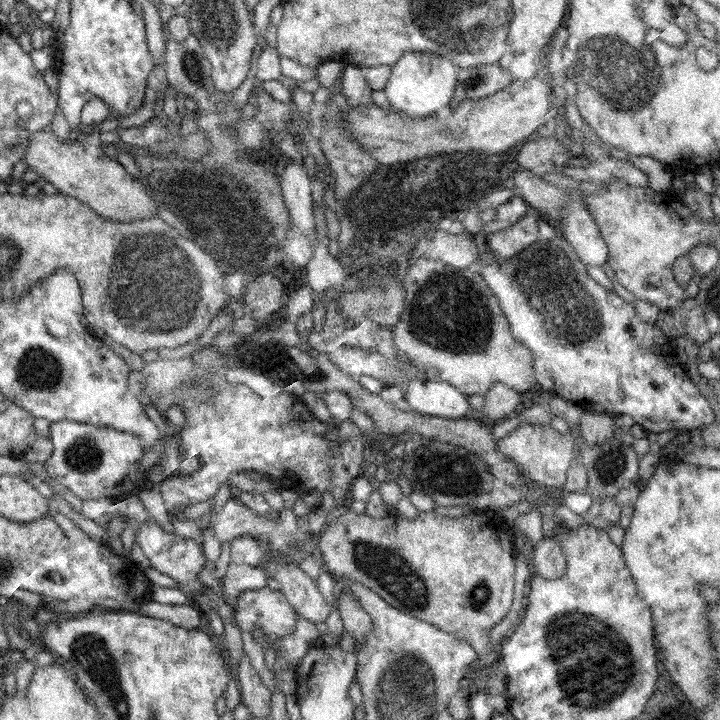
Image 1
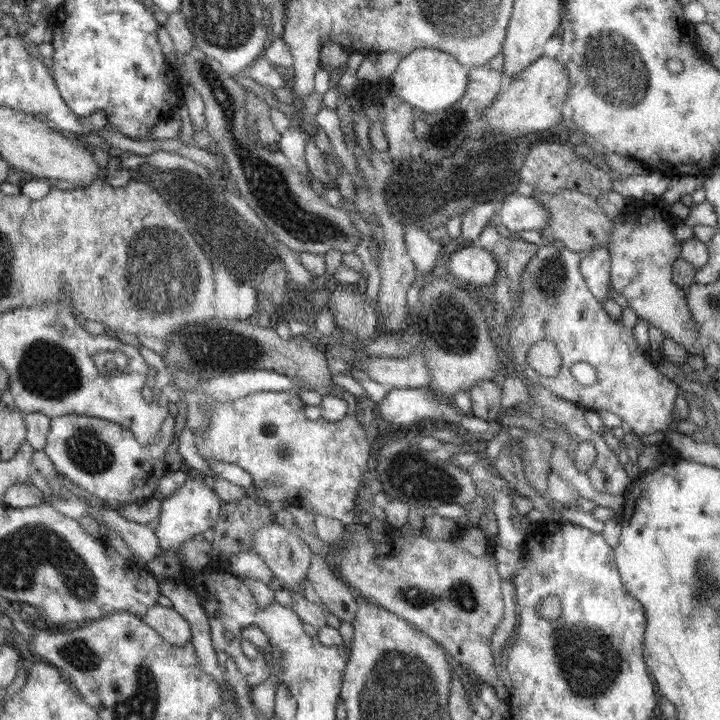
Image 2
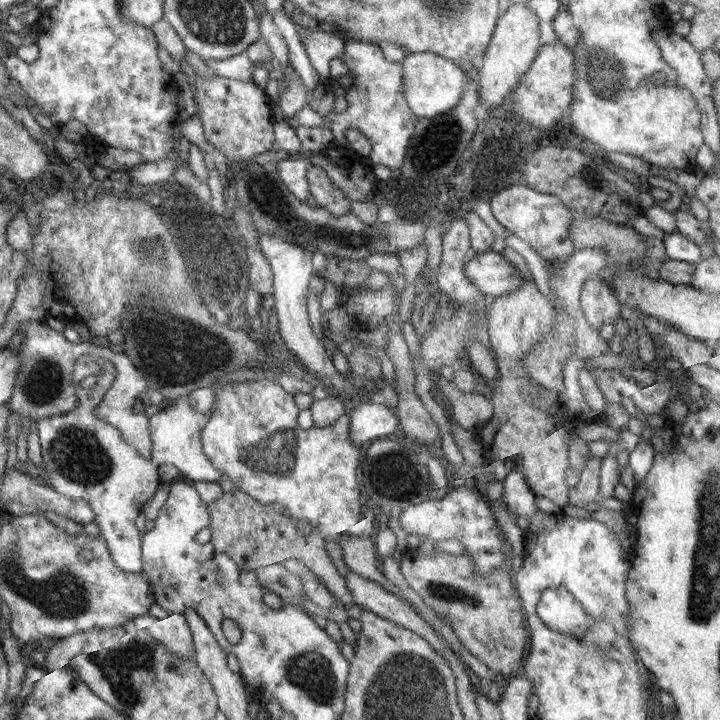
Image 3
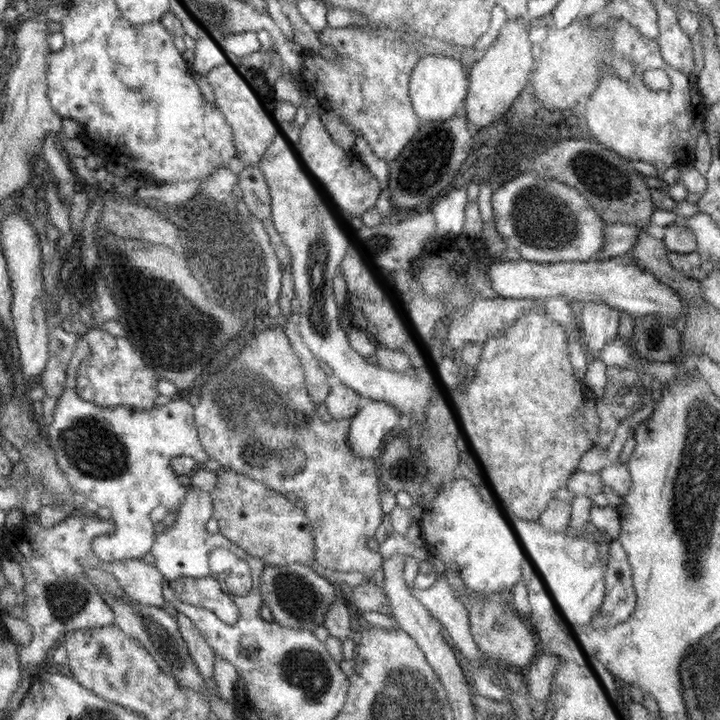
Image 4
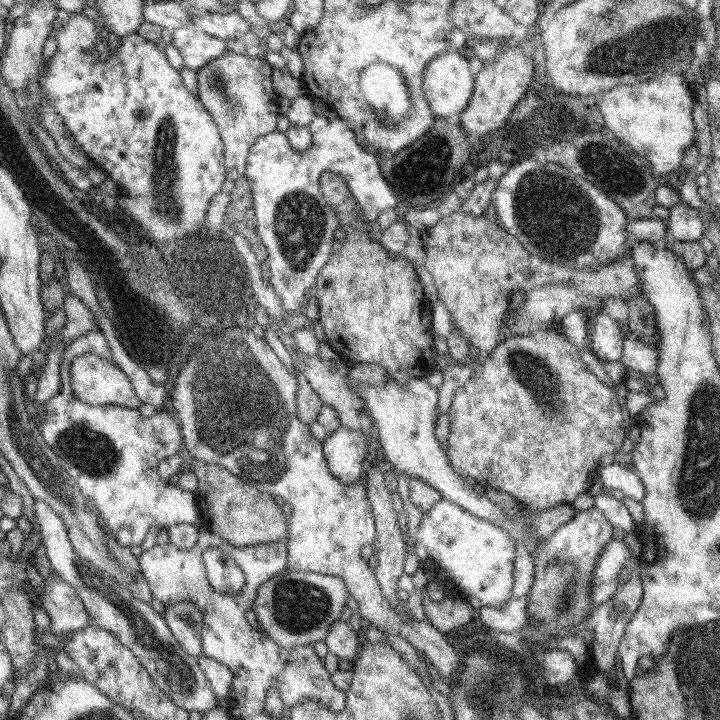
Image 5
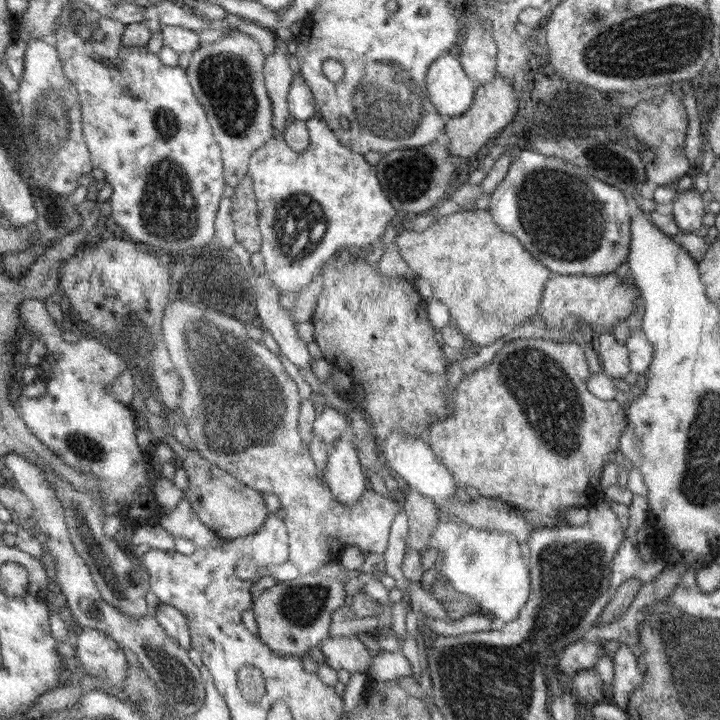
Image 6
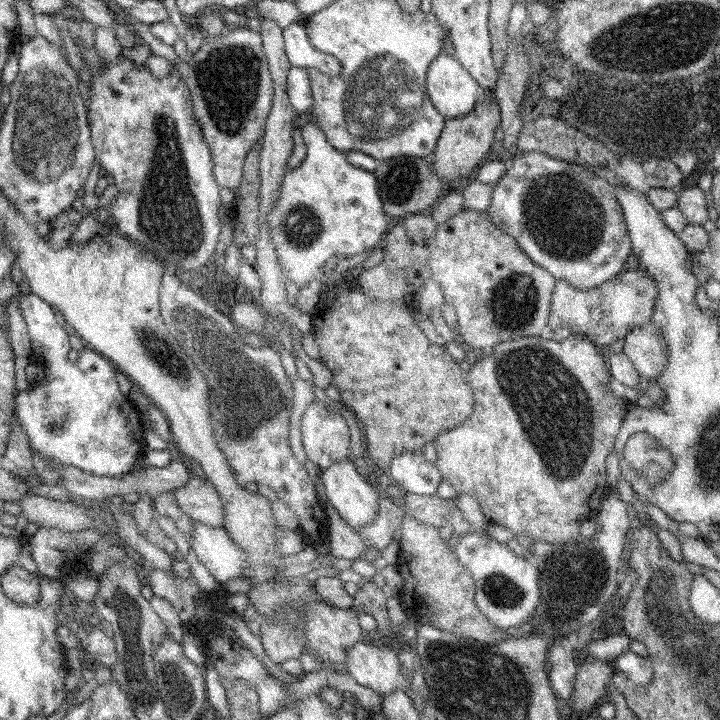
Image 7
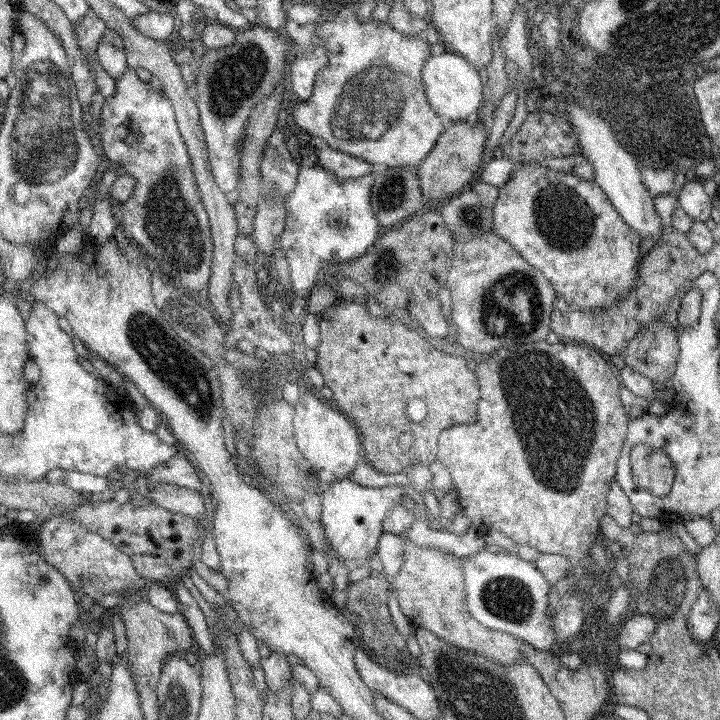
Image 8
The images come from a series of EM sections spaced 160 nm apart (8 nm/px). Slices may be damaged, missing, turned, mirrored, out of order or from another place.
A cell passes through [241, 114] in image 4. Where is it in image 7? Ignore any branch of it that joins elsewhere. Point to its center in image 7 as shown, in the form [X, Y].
[231, 87]

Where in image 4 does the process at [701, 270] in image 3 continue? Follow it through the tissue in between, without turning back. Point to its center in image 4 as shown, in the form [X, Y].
[718, 287]

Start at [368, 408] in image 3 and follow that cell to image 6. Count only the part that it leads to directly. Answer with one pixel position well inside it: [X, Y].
[346, 478]

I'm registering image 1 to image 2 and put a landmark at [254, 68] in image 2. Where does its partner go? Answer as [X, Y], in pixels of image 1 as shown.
[248, 73]

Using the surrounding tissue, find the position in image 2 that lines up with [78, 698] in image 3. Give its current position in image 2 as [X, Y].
[70, 702]

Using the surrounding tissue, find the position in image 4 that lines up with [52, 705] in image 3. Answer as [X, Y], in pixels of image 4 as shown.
[46, 708]

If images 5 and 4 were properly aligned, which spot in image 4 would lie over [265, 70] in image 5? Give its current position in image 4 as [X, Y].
[257, 75]

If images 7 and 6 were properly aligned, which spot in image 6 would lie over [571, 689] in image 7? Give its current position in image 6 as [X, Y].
[571, 689]

